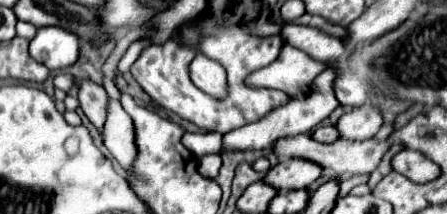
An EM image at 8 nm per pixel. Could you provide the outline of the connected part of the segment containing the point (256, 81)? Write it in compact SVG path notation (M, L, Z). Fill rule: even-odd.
M285 44L279 58L273 64L253 72L247 78L247 84L259 88L277 88L295 100L303 100L311 92L311 82L323 70L323 64L309 58L305 52Z

